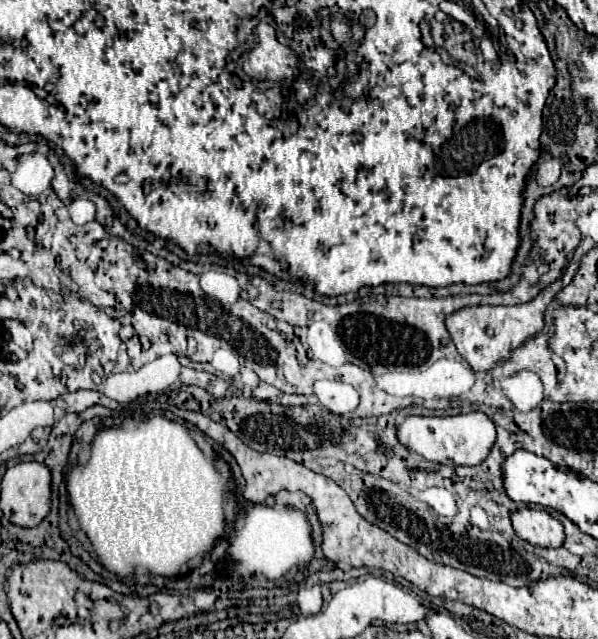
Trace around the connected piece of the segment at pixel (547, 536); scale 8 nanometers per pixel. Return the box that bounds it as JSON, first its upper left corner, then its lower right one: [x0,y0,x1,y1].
[511,508,565,548]

